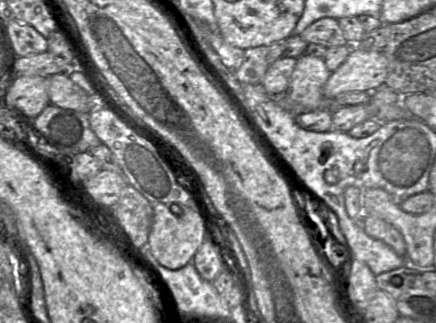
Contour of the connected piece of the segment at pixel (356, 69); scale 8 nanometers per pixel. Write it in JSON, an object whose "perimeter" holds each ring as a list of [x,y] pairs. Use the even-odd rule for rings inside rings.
{"perimeter":[[[352,45],[346,60],[337,68],[323,87],[325,99],[352,91],[373,91],[385,84],[388,59],[383,51],[366,51]]]}

